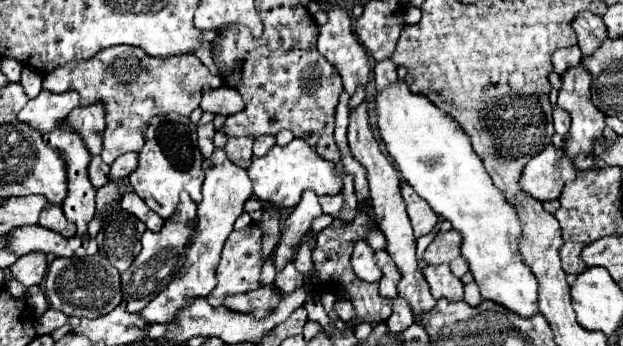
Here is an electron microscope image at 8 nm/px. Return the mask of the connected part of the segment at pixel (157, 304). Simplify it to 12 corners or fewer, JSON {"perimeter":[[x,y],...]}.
{"perimeter":[[224,149],[202,165],[198,225],[172,283],[140,311],[168,323],[216,285],[252,179]]}

